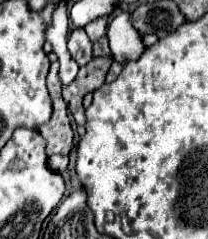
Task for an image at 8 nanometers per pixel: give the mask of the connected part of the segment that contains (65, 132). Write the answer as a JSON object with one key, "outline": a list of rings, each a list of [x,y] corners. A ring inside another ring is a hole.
{"outline":[[[52,62],[47,76],[47,90],[53,100],[53,116],[47,124],[41,126],[41,136],[47,142],[47,156],[51,154],[67,156],[73,148],[73,138],[75,138],[69,114],[67,114],[67,106],[61,98],[61,84],[59,84],[57,72],[59,72],[59,64]]]}

